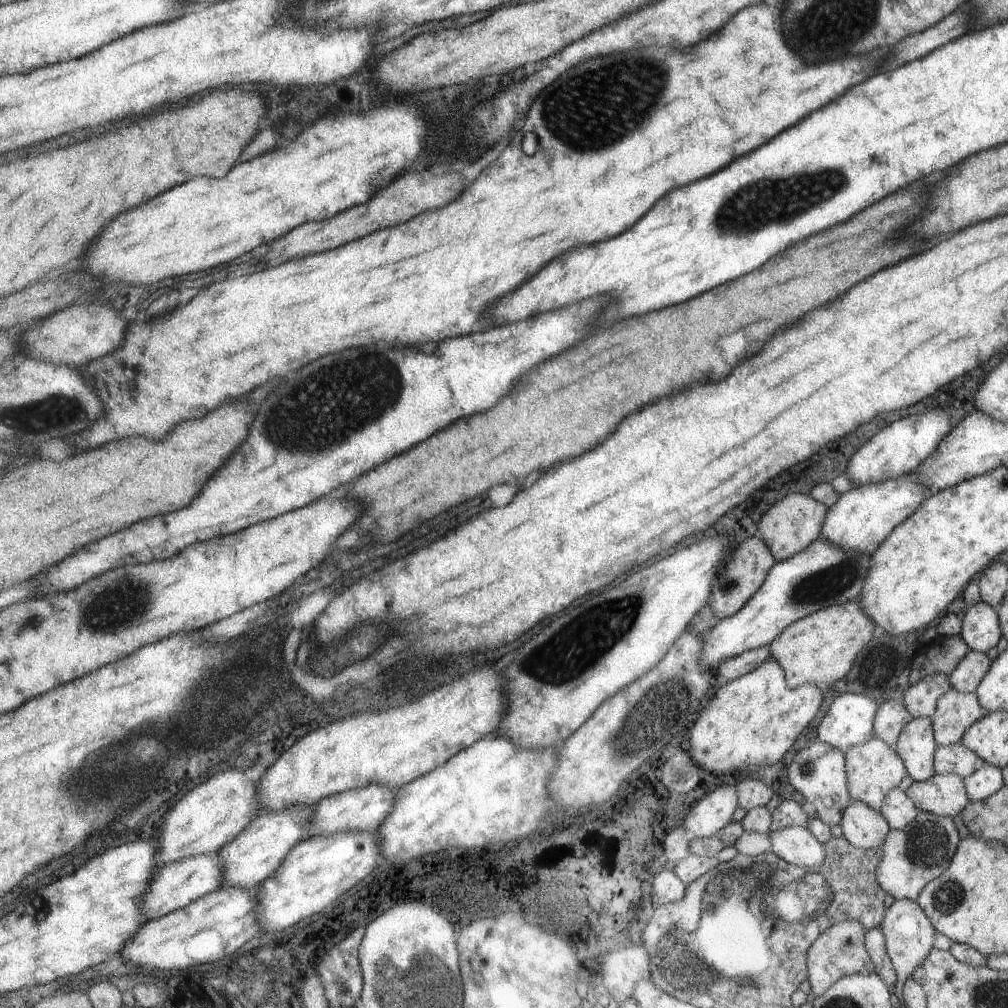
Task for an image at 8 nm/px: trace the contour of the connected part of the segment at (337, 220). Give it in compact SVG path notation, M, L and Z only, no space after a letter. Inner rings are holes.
M429 170L401 174L395 182L391 182L387 186L387 190L381 190L381 194L377 194L369 202L341 211L327 220L307 222L307 224L291 230L289 234L277 238L275 242L271 242L271 248L268 248L269 252L265 254L262 262L271 262L271 260L275 260L279 256L299 258L299 256L321 254L321 252L333 250L333 248L343 246L343 244L347 244L351 240L363 238L369 232L407 222L413 216L431 210L431 206L433 208L447 206L449 202L459 198L463 188L465 188L465 184L463 184L463 176L461 174L441 174L439 176L439 174L433 174Z

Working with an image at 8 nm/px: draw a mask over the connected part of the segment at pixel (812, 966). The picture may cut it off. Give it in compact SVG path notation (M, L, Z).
M844 920L825 929L809 945L807 958L809 976L806 978L814 996L819 996L829 986L847 975L869 974L874 970L873 963L864 947L864 927L856 920Z

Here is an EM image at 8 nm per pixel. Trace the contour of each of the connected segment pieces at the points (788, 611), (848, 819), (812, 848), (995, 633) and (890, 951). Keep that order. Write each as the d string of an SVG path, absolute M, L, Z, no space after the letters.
M817 538L792 557L776 561L760 588L745 601L745 606L737 614L720 619L705 636L700 661L709 669L719 670L719 666L729 658L768 645L793 621L819 609L855 599L869 569L868 556L858 555Z
M850 801L839 824L841 836L865 850L881 846L890 829L880 811L874 811L861 801Z
M805 826L785 827L769 836L771 852L785 862L811 869L824 861L823 844Z
M979 601L967 607L961 618L960 636L969 649L985 653L999 642L1000 622L987 603Z
M911 899L894 900L892 905L886 908L886 917L880 927L885 939L887 956L891 959L897 982L901 984L925 962L925 958L933 948L931 944L935 928L924 910Z

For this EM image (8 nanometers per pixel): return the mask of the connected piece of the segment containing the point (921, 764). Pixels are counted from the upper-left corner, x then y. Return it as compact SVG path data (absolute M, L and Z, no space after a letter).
M915 717L904 726L893 749L900 755L913 781L927 781L935 772L936 745L932 719Z

